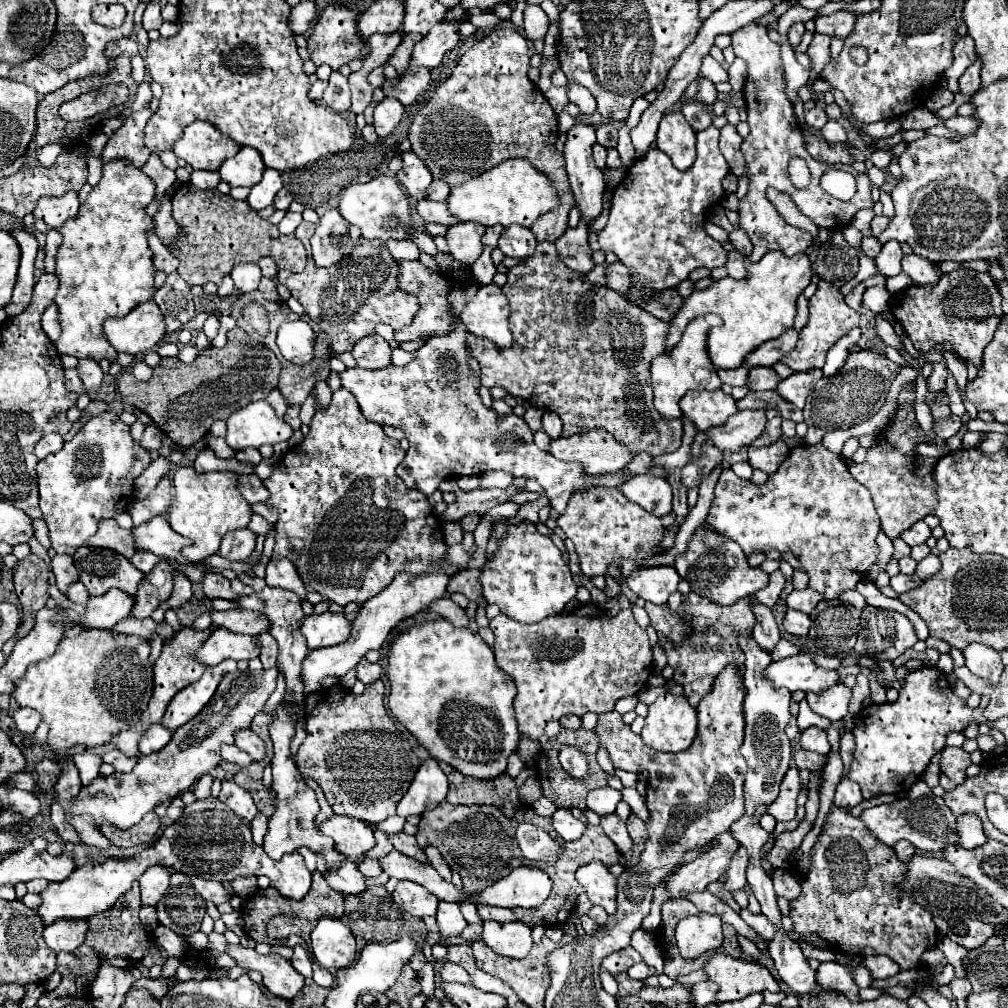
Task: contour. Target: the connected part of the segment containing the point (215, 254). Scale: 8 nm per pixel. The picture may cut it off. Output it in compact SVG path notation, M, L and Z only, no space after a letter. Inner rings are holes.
M191 183L181 185L173 195L173 219L179 225L179 235L173 239L173 253L179 259L177 273L189 285L205 285L213 281L221 285L223 277L237 261L257 263L259 257L273 257L277 267L289 271L303 271L307 253L295 235L283 235L277 225L263 219L245 201L235 201L229 195L215 191L199 191Z

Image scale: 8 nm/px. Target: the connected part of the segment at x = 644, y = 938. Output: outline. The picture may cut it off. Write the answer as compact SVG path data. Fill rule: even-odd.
M639 929L637 935L633 935L631 945L641 953L643 961L645 961L649 967L655 969L655 973L653 973L649 979L645 979L645 983L651 985L651 987L657 987L657 985L659 985L659 975L663 973L663 953L661 953L661 949L659 949L655 937Z

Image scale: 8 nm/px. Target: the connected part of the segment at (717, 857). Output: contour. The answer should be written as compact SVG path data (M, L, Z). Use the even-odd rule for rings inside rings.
M731 831L721 833L717 837L717 845L699 855L695 861L681 865L681 869L671 877L671 881L667 883L671 897L681 897L681 891L705 891L709 883L721 877L723 867L731 863L731 857L739 847L741 843L735 841Z

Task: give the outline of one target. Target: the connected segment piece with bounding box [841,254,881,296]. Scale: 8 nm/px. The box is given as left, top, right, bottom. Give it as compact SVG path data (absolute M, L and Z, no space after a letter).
M862 254L859 258L859 273L841 287L841 292L845 296L853 287L861 283L861 281L865 281L865 279L869 279L869 277L875 277L875 275L881 275L879 269L875 267L875 261L869 259L869 257L865 257L865 254Z

